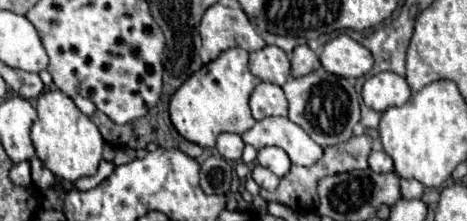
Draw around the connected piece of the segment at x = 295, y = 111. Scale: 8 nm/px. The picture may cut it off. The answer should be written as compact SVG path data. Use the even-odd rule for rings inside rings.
M320 69L298 79L288 79L282 89L290 103L288 119L300 125L318 145L338 145L352 137L354 127L360 121L360 103L354 87L344 77Z

